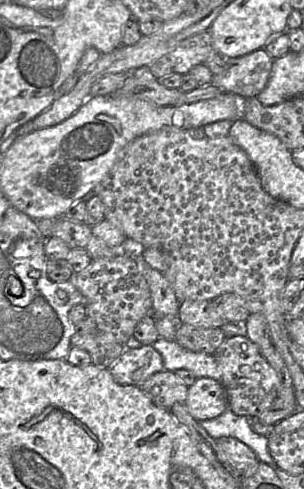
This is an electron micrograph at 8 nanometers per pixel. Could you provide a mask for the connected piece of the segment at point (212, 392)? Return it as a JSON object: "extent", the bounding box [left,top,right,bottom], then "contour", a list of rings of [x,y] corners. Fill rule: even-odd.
{"extent":[185,378,229,422],"contour":[[[198,378],[189,387],[185,404],[198,422],[214,419],[229,408],[225,388],[213,378]]]}

